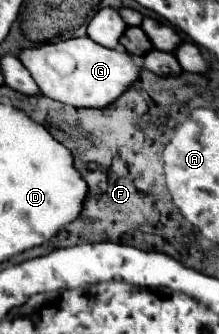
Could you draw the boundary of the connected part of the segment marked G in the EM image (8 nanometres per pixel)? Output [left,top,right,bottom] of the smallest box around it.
[20,37,142,107]

